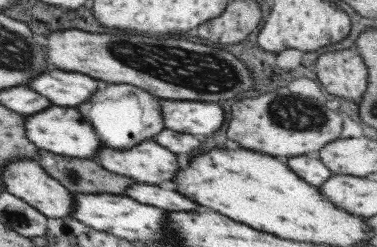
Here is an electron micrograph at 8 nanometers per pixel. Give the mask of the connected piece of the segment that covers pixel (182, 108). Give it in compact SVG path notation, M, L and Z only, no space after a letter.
M163 99L162 116L165 127L191 133L191 135L209 135L215 133L223 123L223 109L217 103L187 103L187 100Z

